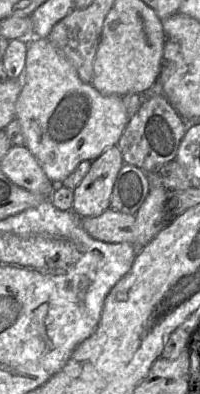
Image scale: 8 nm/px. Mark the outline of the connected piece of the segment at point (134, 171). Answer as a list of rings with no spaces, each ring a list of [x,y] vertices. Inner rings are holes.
[[[124,163],[113,185],[110,207],[118,212],[136,215],[149,189],[150,182],[146,172]]]

